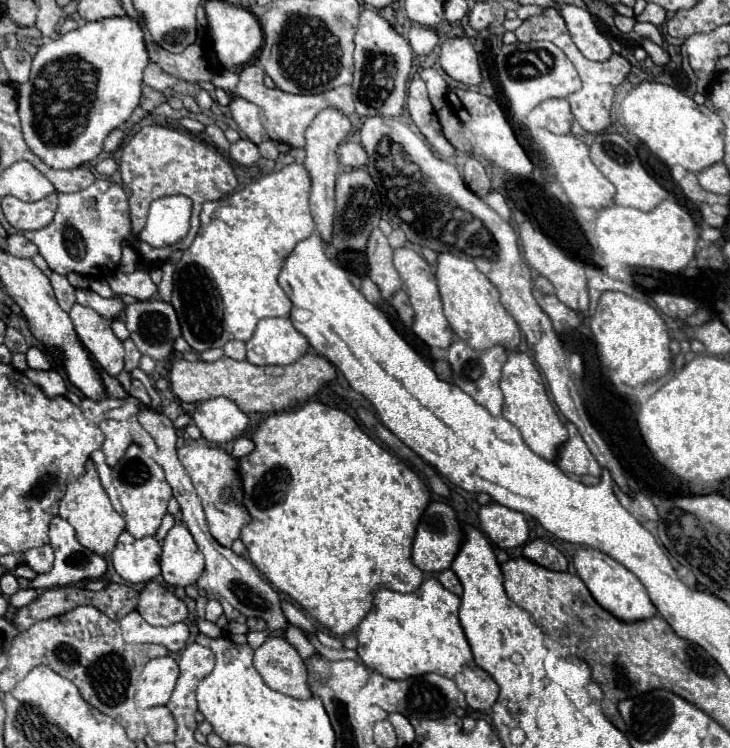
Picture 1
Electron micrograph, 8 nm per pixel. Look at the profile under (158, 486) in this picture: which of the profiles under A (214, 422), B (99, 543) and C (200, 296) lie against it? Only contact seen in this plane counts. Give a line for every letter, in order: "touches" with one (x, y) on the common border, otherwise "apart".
A: apart
B: touches (124, 520)
C: apart

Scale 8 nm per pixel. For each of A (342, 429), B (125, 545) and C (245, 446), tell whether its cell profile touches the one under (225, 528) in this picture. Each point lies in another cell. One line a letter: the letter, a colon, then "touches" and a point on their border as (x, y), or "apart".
A: touches (242, 498)
B: apart
C: touches (231, 455)

